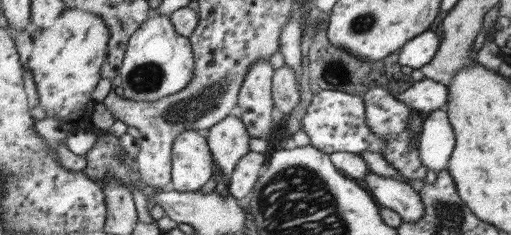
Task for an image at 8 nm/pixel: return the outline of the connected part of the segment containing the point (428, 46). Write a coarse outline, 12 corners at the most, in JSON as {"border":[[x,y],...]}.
{"border":[[427,30],[397,52],[400,66],[419,69],[439,48]]}

